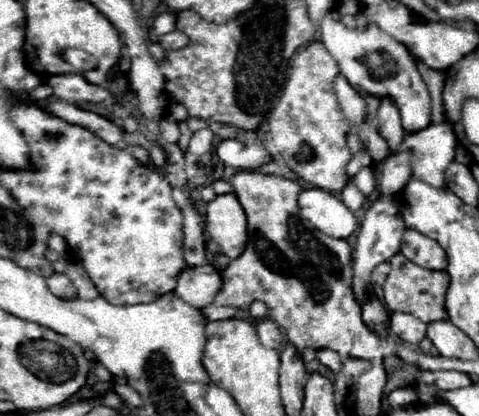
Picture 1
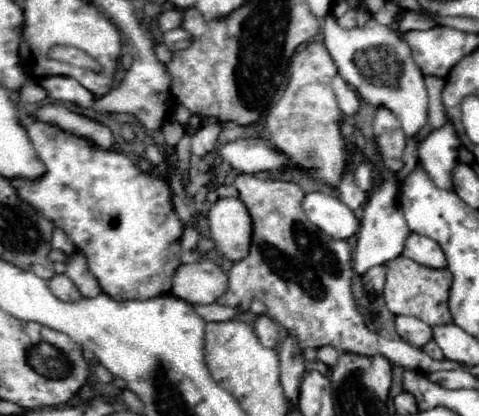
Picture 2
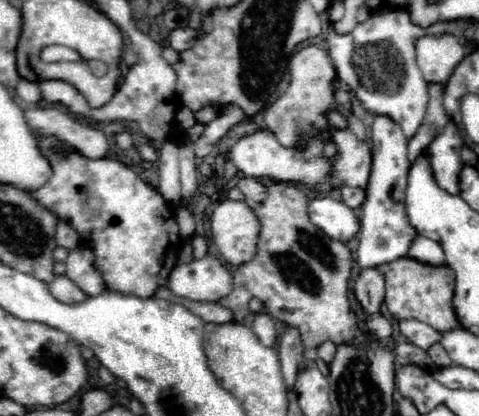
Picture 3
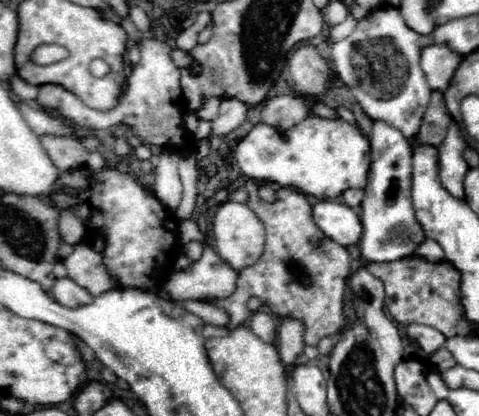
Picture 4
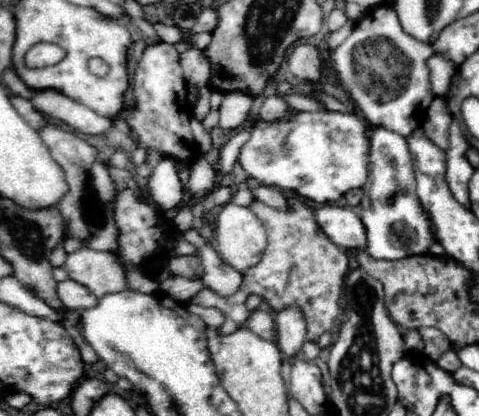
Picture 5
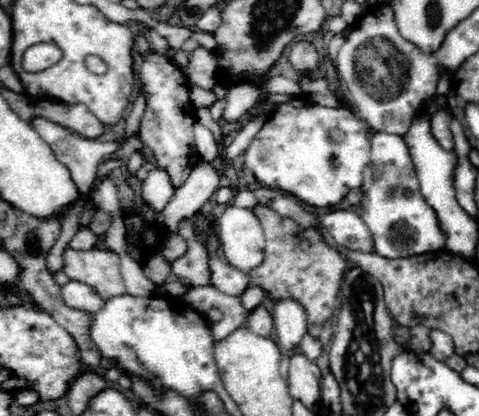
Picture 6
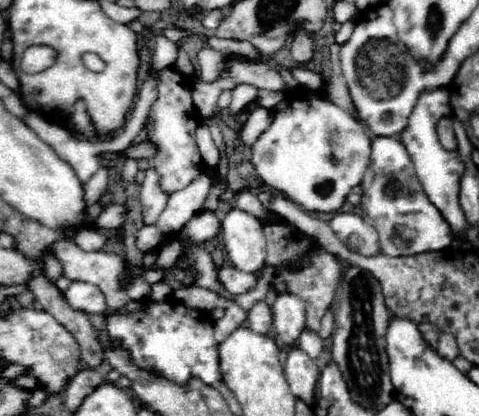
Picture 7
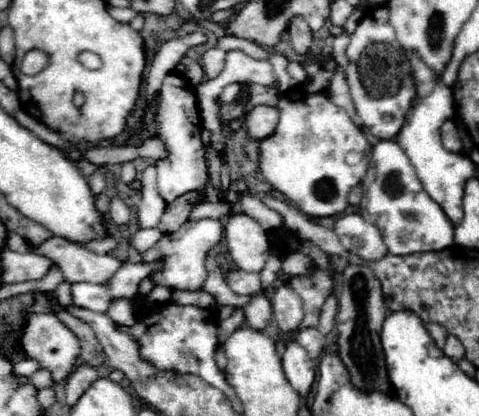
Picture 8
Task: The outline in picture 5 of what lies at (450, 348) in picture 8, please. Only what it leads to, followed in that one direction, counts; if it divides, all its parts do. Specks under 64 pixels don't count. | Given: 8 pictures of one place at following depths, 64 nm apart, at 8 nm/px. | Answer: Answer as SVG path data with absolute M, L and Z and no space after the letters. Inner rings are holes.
M416 328L424 340L424 354L436 362L440 354L444 354L446 350L450 350L450 340L438 330L438 328Z

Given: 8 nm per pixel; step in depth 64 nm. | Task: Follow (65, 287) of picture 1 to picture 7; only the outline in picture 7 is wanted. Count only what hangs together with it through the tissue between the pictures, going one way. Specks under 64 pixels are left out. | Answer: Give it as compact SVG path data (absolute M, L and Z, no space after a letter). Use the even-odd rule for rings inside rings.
M72 282L68 286L68 290L64 292L64 298L76 310L82 310L82 312L88 312L88 314L104 314L106 312L104 294L92 284Z

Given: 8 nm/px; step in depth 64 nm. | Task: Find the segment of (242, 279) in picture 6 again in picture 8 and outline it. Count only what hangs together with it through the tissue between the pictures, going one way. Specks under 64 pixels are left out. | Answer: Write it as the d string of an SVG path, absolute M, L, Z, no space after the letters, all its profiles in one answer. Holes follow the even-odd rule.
M228 270L224 274L226 284L236 294L256 294L260 292L260 274L250 274L244 270Z

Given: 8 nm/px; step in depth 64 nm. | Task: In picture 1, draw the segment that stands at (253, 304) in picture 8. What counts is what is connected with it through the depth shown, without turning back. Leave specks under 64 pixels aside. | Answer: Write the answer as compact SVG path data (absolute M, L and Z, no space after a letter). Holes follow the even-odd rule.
M264 318L264 320L258 324L258 328L256 328L256 334L258 334L258 340L260 340L260 344L264 344L266 348L282 350L280 328L278 328L278 326L276 326L272 320Z

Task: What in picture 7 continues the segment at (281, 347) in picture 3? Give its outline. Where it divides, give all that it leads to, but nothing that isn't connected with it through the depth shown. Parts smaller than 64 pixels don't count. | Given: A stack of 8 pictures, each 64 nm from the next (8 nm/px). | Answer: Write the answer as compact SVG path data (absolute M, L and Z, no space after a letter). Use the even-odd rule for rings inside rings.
M278 294L274 306L274 330L284 346L294 346L300 338L302 330L306 328L306 316L304 316L304 302L294 294Z

